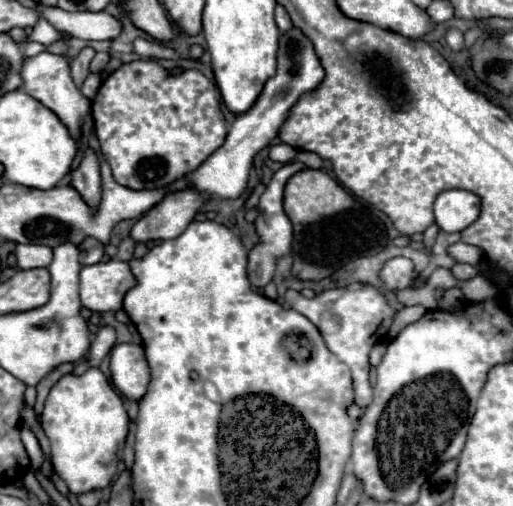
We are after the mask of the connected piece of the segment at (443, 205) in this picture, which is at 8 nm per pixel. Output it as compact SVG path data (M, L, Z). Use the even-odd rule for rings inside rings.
M445 190L435 200L435 222L443 232L461 232L481 212L477 194L469 190Z

